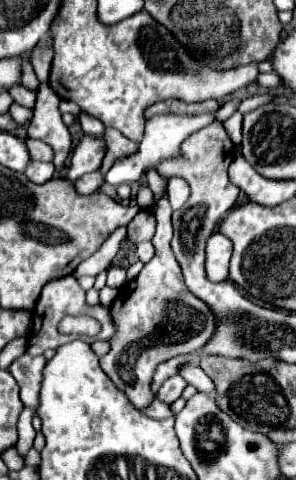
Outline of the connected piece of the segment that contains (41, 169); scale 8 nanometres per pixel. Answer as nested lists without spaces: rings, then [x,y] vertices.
[[[30,162],[30,166],[26,166],[26,178],[30,178],[34,184],[44,184],[46,180],[52,178],[54,174],[54,166],[46,164],[46,162]]]

